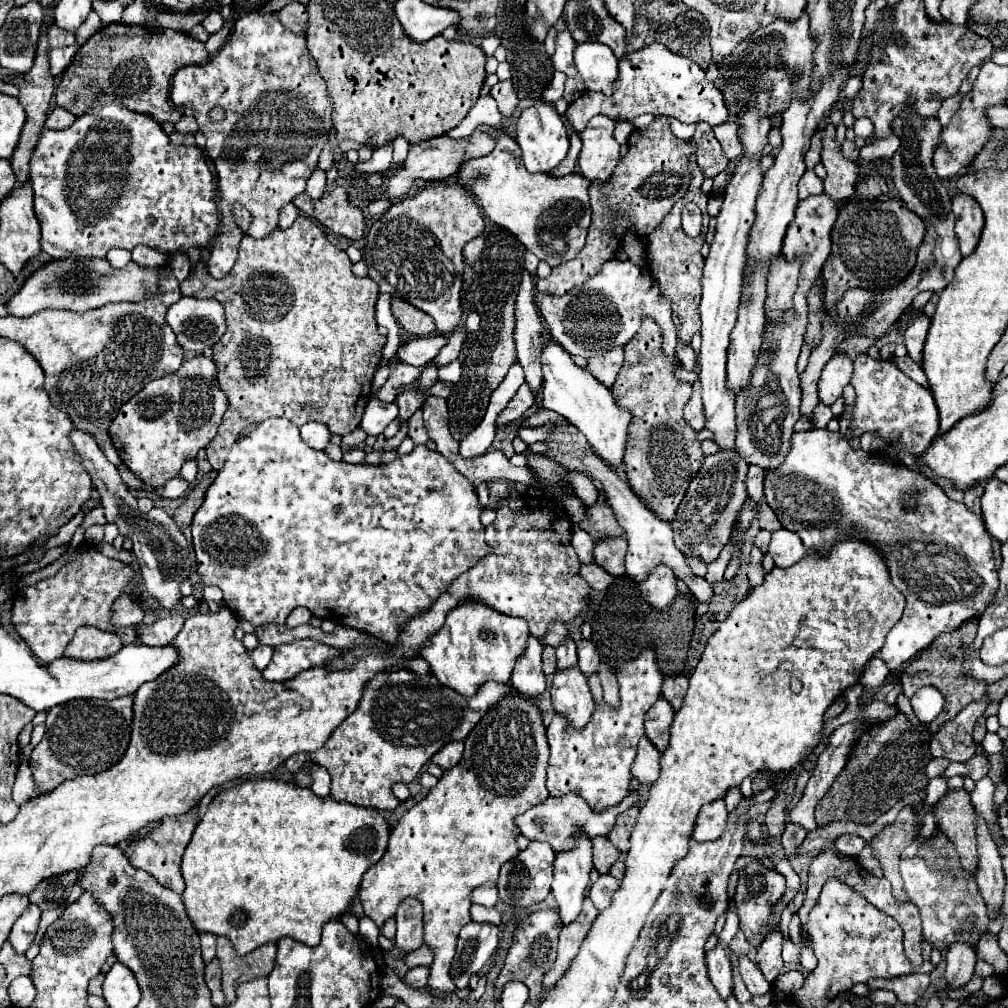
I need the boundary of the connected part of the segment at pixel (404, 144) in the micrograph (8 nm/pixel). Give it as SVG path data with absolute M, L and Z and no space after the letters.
M396 137L396 141L392 143L392 149L394 149L394 155L392 155L392 167L390 167L384 175L392 173L396 165L404 163L404 157L406 157L406 153L408 153L408 145L410 145L410 143L408 143L404 137Z

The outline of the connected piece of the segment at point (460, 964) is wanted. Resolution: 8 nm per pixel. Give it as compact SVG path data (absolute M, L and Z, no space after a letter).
M474 923L462 927L450 977L456 989L466 989L470 977L476 975L498 947L498 927L490 923Z

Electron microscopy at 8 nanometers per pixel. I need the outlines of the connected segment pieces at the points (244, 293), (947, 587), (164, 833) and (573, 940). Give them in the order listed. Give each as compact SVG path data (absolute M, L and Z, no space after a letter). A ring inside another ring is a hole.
M238 203L234 207L234 219L236 223L240 225L240 229L244 232L242 237L242 243L240 243L240 251L238 251L238 259L236 259L236 265L232 267L232 271L224 277L224 279L214 279L206 273L204 265L198 263L198 271L194 277L188 277L180 289L182 289L182 295L192 295L196 299L216 299L222 303L224 311L226 311L226 333L220 337L220 341L212 347L214 355L214 363L216 363L216 369L218 369L218 385L220 389L224 391L226 399L228 399L228 409L224 413L224 419L218 427L218 433L216 437L210 441L210 445L206 447L206 453L208 453L208 461L210 465L220 471L224 467L224 461L228 457L228 451L232 447L232 443L236 441L236 435L248 427L250 423L256 423L256 421L264 421L264 419L270 419L270 417L286 417L290 419L296 427L302 427L304 423L308 421L320 421L324 425L328 425L330 433L334 435L346 435L350 431L354 431L360 421L362 421L362 413L366 409L366 401L370 401L372 397L372 377L374 377L374 371L378 369L380 365L380 353L382 353L382 347L386 343L386 337L378 333L378 323L376 323L376 317L374 317L374 305L376 305L376 299L378 299L378 285L370 279L370 277L356 277L350 267L350 259L344 251L340 251L338 247L334 247L324 231L308 217L300 215L292 227L288 227L286 231L280 231L280 229L274 229L268 237L262 237L262 239L254 239L250 237L248 233L245 233L249 228L252 216L250 212Z
M828 429L794 433L790 441L792 447L784 463L778 469L766 471L764 499L778 515L784 529L798 533L808 549L828 551L842 535L862 535L864 539L878 545L888 561L892 579L896 579L898 589L906 597L902 619L894 625L894 629L886 637L884 647L878 651L878 657L886 661L890 671L898 671L904 663L926 649L940 633L960 627L960 623L980 615L986 609L992 599L990 593L996 593L998 575L990 547L990 533L986 531L982 517L976 517L972 511L968 511L964 503L948 499L946 493L924 475L914 473L904 465L888 465L878 453L852 449L846 437L840 439L838 433L830 433ZM916 491L920 493L918 509L904 511L904 495ZM964 585L972 585L972 593L980 595L960 597L960 593L964 593Z
M192 809L188 815L184 817L168 817L168 819L162 819L158 823L158 827L154 827L152 833L144 835L140 841L134 841L128 851L126 851L126 857L130 859L130 863L138 869L144 869L146 873L150 873L158 883L166 885L168 889L176 891L176 893L182 893L184 891L184 879L182 879L182 873L180 873L180 861L182 861L182 855L184 855L184 849L194 833L194 827L196 827L196 809Z
M586 897L584 905L582 905L582 913L576 917L576 921L572 921L570 925L564 925L560 931L560 943L558 943L558 957L554 967L546 973L544 977L544 989L550 989L568 969L570 961L576 957L582 939L586 937L592 921L598 917L598 909L594 907L594 903Z

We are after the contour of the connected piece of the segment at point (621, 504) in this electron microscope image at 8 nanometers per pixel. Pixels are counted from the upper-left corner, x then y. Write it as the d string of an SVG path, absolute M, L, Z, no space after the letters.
M584 453L582 457L588 473L598 479L602 485L604 485L604 495L606 499L610 501L610 507L614 509L614 515L618 519L618 523L624 527L626 531L626 541L628 541L628 553L626 553L626 573L636 579L636 581L644 581L646 575L658 565L658 563L666 563L668 567L672 567L674 575L678 579L682 579L688 589L694 593L696 601L698 603L710 603L712 597L714 597L714 591L710 587L710 583L704 579L704 577L696 577L690 567L684 563L684 555L680 553L680 549L674 545L672 541L672 529L670 529L670 523L668 521L662 521L660 517L656 517L636 495L634 491L628 487L626 481L618 479L616 473L612 469L608 469L596 455L592 453Z

